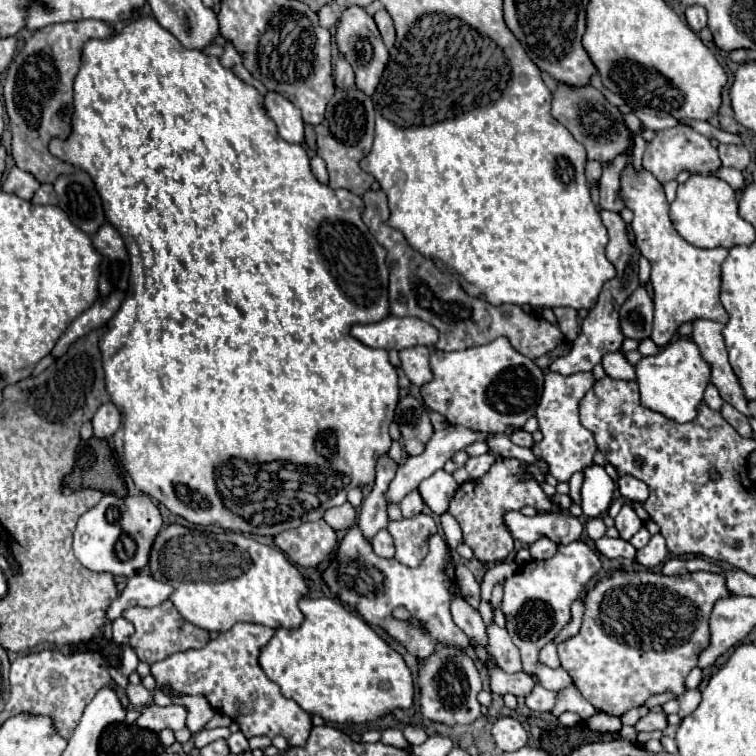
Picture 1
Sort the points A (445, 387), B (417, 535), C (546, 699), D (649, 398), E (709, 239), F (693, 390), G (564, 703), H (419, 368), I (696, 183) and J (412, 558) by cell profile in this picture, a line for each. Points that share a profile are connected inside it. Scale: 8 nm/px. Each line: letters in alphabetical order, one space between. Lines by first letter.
A
B J
C
D F
E I
G
H

